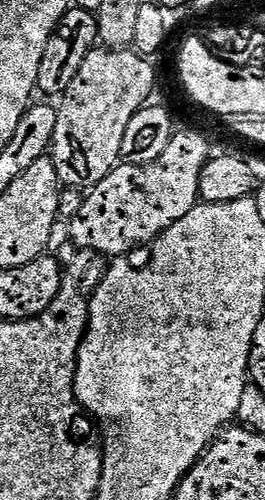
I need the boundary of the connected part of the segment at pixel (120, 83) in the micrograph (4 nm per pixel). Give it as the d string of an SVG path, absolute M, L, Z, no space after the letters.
M95 48L82 61L68 90L59 99L56 131L52 137L52 146L57 149L56 154L54 150L54 161L61 169L60 180L65 187L91 188L115 166L121 165L122 136L126 136L126 124L130 124L136 113L144 109L156 86L156 70L148 62L151 61L145 55L132 48Z

